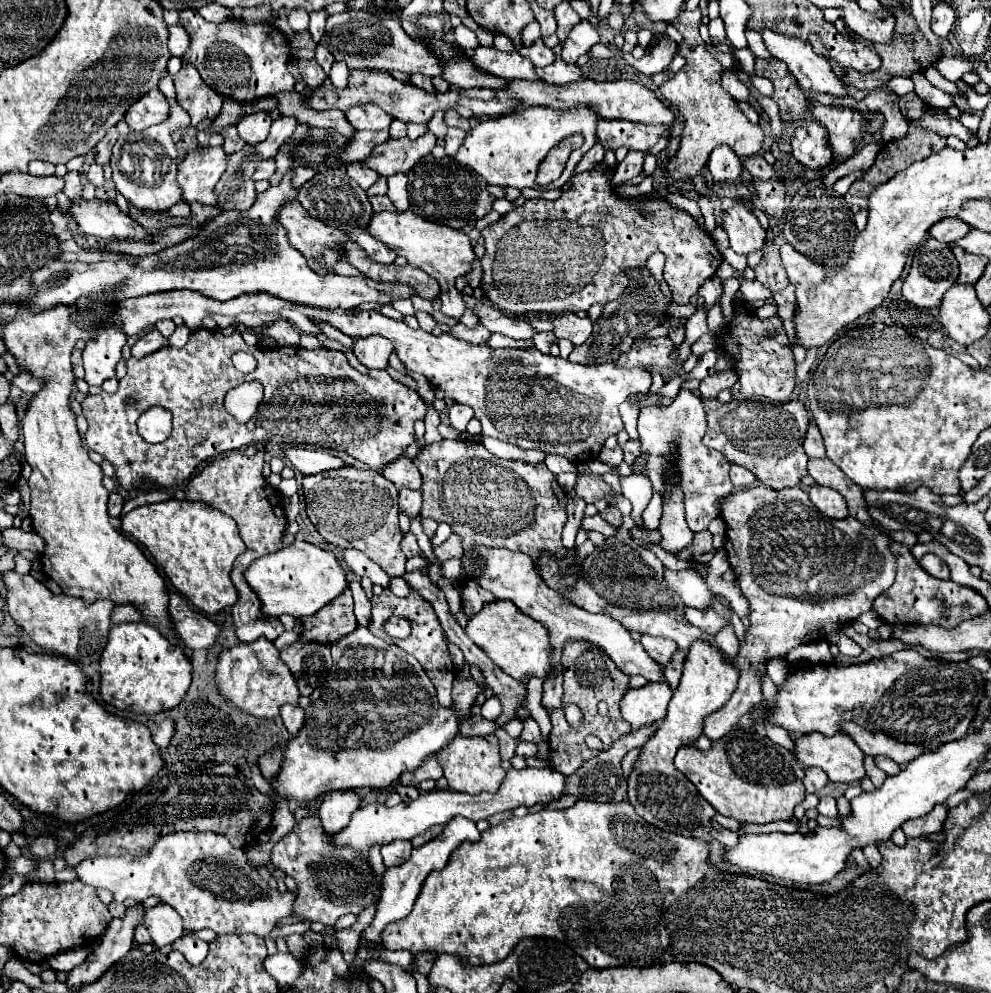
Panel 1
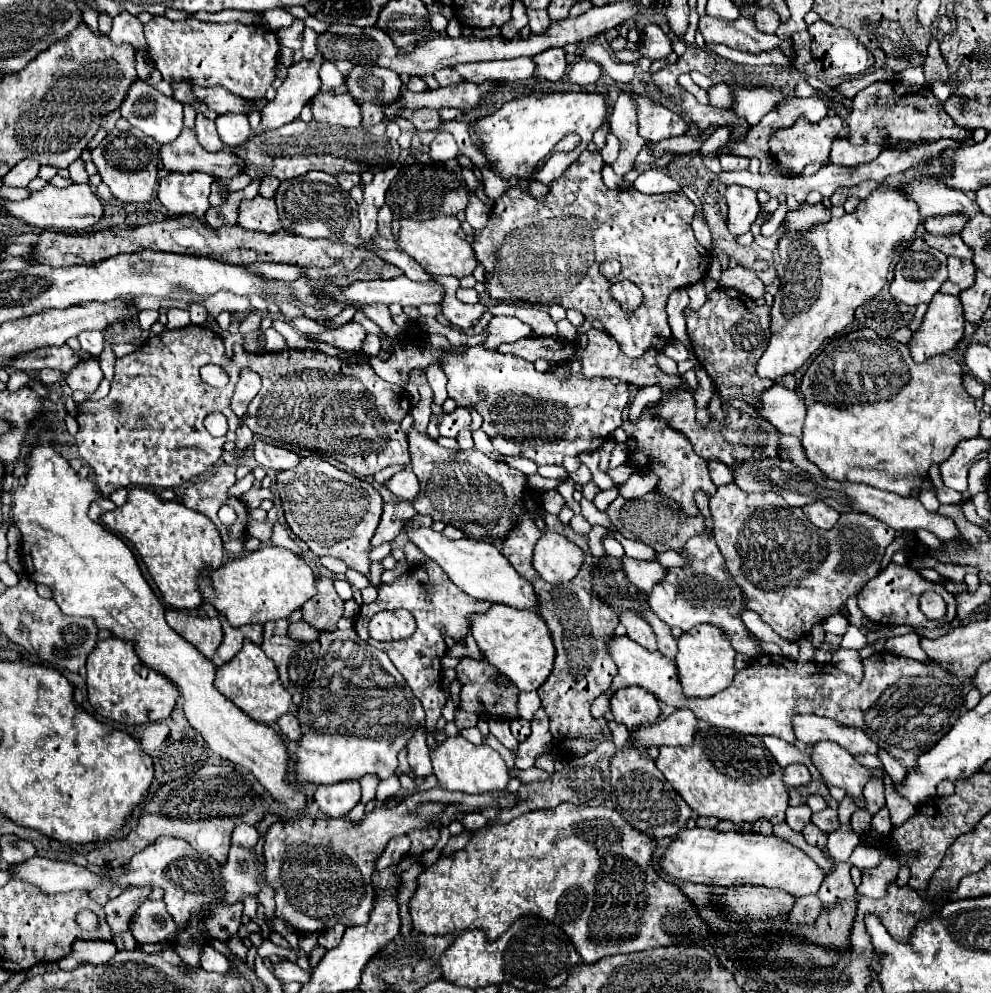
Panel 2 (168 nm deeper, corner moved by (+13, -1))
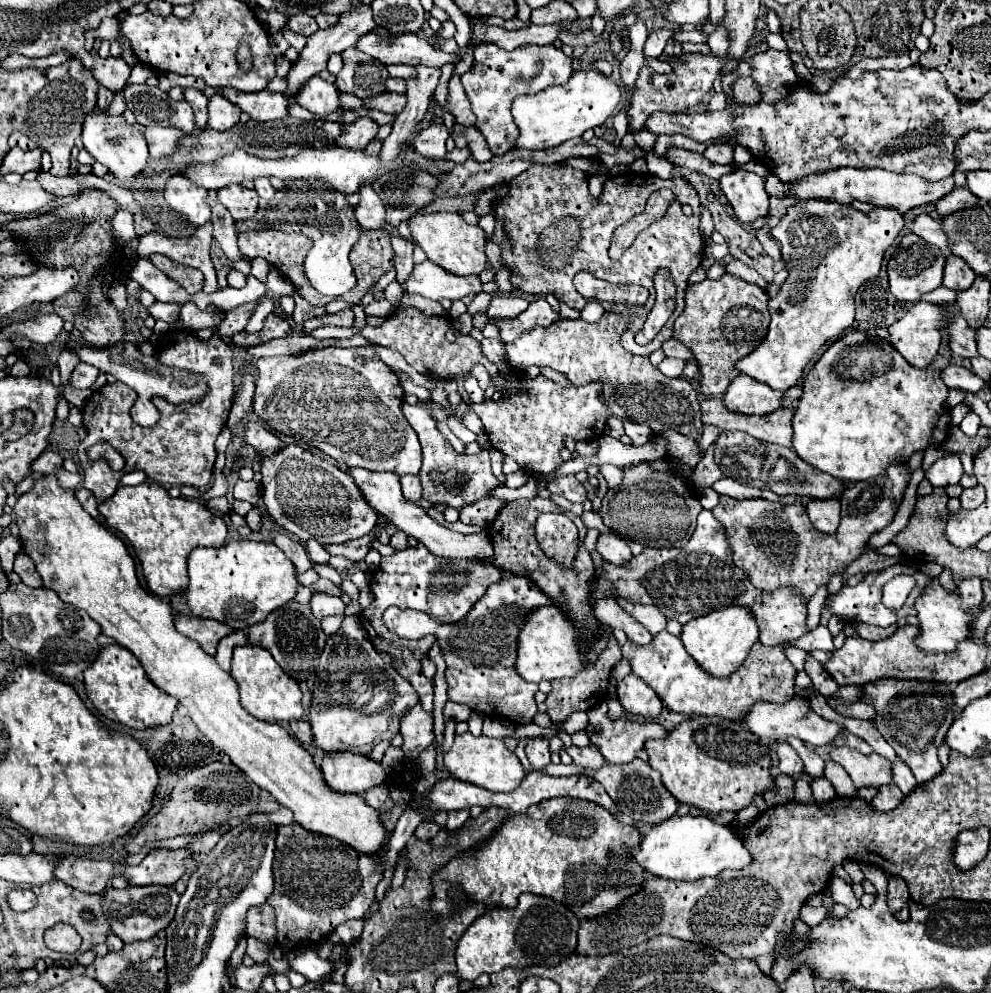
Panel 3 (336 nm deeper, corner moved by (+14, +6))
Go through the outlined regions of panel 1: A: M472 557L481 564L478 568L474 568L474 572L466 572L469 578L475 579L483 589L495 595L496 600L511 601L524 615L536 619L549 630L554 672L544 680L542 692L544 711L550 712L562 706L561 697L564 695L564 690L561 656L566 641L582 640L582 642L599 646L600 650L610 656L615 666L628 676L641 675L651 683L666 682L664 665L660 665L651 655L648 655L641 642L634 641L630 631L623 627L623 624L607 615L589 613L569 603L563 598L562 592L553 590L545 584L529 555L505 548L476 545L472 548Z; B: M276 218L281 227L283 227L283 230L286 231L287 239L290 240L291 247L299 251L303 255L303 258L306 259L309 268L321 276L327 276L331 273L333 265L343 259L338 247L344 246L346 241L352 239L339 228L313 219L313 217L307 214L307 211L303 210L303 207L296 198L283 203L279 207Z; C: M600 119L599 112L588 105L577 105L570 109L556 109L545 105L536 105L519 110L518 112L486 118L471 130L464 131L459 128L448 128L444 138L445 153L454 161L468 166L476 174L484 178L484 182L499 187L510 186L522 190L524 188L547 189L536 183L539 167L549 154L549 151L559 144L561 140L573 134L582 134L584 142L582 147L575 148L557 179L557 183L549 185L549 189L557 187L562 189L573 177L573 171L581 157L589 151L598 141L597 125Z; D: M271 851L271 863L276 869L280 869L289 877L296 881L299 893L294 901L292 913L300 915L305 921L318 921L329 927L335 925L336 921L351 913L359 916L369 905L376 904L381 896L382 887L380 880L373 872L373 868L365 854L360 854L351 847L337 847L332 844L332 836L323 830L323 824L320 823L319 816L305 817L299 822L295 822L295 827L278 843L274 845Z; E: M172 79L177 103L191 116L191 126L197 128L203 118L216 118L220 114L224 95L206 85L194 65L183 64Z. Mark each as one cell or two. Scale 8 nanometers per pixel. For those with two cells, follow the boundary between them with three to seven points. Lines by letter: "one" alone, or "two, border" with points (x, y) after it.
A: one
B: one
C: two, border (468, 132), (460, 145), (453, 158)
D: one
E: one

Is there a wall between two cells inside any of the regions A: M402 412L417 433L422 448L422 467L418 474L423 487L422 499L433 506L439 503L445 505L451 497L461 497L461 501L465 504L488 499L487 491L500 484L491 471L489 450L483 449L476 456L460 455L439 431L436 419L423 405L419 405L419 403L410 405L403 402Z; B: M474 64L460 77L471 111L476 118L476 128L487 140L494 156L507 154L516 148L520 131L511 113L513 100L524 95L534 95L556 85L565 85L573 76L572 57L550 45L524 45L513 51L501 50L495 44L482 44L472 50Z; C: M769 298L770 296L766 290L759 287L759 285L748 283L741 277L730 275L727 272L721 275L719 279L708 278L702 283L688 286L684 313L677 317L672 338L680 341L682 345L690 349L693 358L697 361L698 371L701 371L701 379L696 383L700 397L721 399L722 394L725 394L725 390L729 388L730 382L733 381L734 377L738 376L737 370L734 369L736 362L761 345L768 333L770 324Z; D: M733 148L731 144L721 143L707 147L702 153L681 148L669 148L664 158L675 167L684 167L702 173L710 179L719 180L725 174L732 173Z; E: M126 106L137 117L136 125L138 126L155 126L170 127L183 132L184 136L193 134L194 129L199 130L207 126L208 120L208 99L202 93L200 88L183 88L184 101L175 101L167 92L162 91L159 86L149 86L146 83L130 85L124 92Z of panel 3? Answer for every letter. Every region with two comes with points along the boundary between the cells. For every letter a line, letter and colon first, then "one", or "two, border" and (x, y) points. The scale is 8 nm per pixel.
A: one
B: one
C: one
D: two, border (701, 154), (712, 162), (718, 164), (729, 163), (732, 165)
E: two, border (186, 100), (192, 108), (196, 127)

